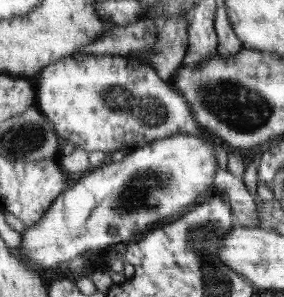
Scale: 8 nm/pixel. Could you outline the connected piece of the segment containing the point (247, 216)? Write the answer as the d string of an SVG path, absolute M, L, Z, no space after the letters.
M217 165L213 183L218 186L219 194L232 203L233 215L237 216L239 226L251 227L259 225L257 209L253 196L247 191L242 178L232 175L227 169Z

